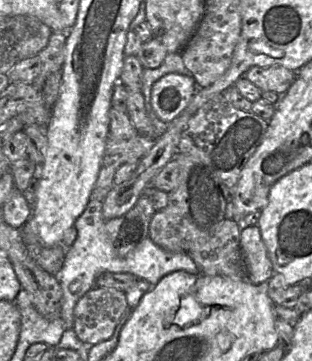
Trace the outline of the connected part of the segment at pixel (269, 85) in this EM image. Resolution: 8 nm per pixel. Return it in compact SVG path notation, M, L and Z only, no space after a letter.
M271 66L262 68L251 67L245 78L255 84L262 91L273 91L277 94L284 94L296 77L296 73L283 66Z

